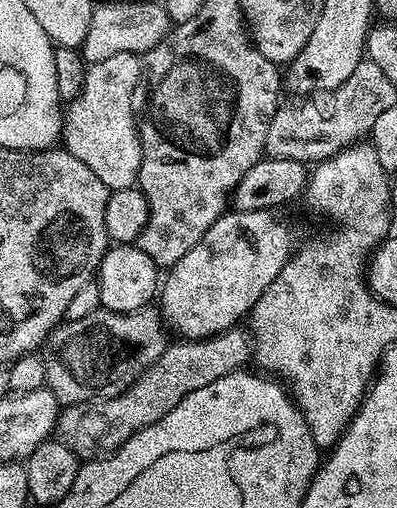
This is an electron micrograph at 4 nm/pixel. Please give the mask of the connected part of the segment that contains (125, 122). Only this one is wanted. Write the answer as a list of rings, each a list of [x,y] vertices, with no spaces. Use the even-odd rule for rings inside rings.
[[[135,53],[112,54],[112,58],[104,58],[104,62],[96,62],[85,69],[82,77],[82,89],[78,91],[78,97],[69,101],[64,112],[62,122],[61,139],[67,152],[71,152],[104,186],[108,189],[132,188],[137,185],[138,171],[142,161],[142,143],[138,137],[138,125],[136,123],[136,100],[134,104],[134,92],[139,91],[142,79],[142,62]]]

